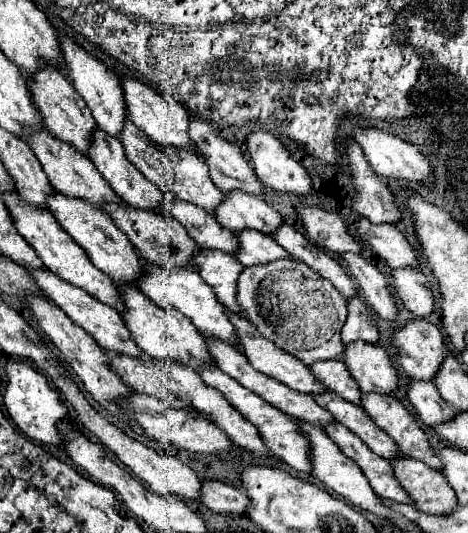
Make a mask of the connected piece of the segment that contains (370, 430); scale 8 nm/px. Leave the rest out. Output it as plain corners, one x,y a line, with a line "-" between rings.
331,391
313,395
313,399
317,401
317,405
333,413
335,421
343,423
349,431
353,431
373,453
387,459
399,455
397,445
393,445
393,441
371,421
371,417
359,405
353,405

